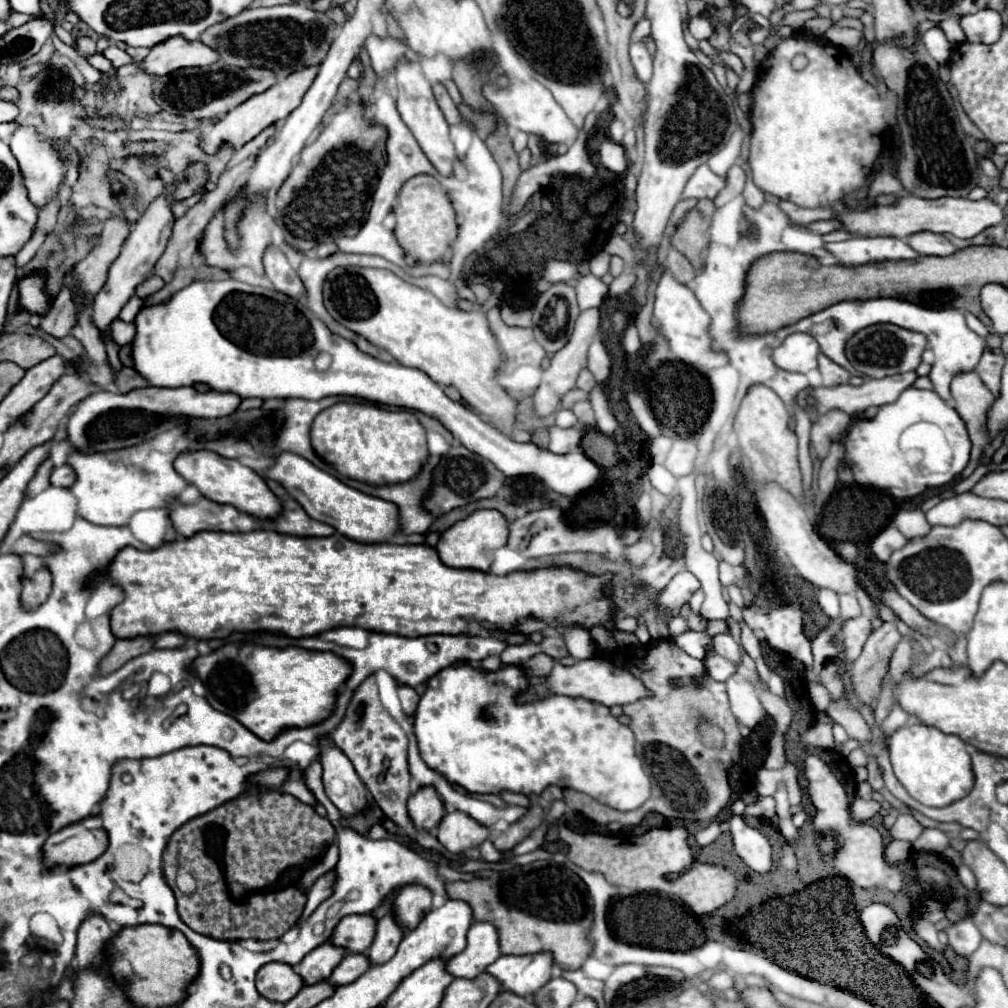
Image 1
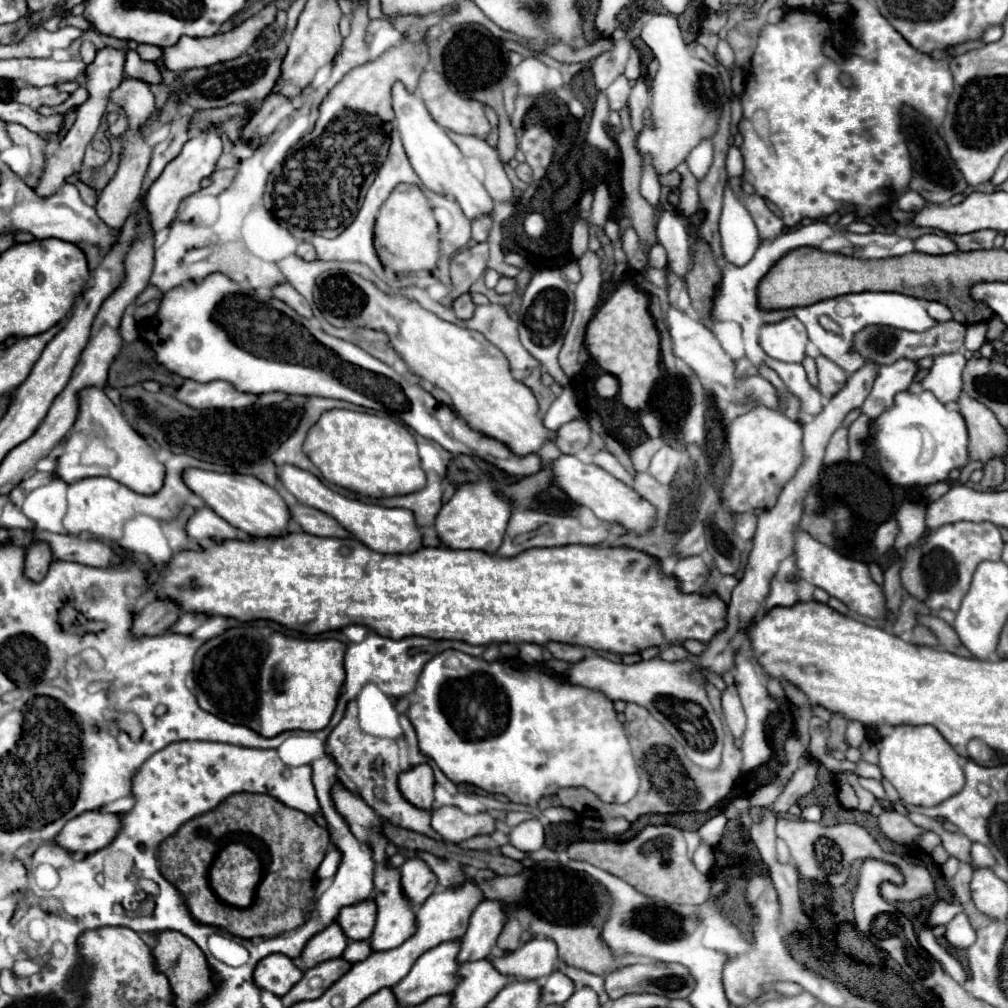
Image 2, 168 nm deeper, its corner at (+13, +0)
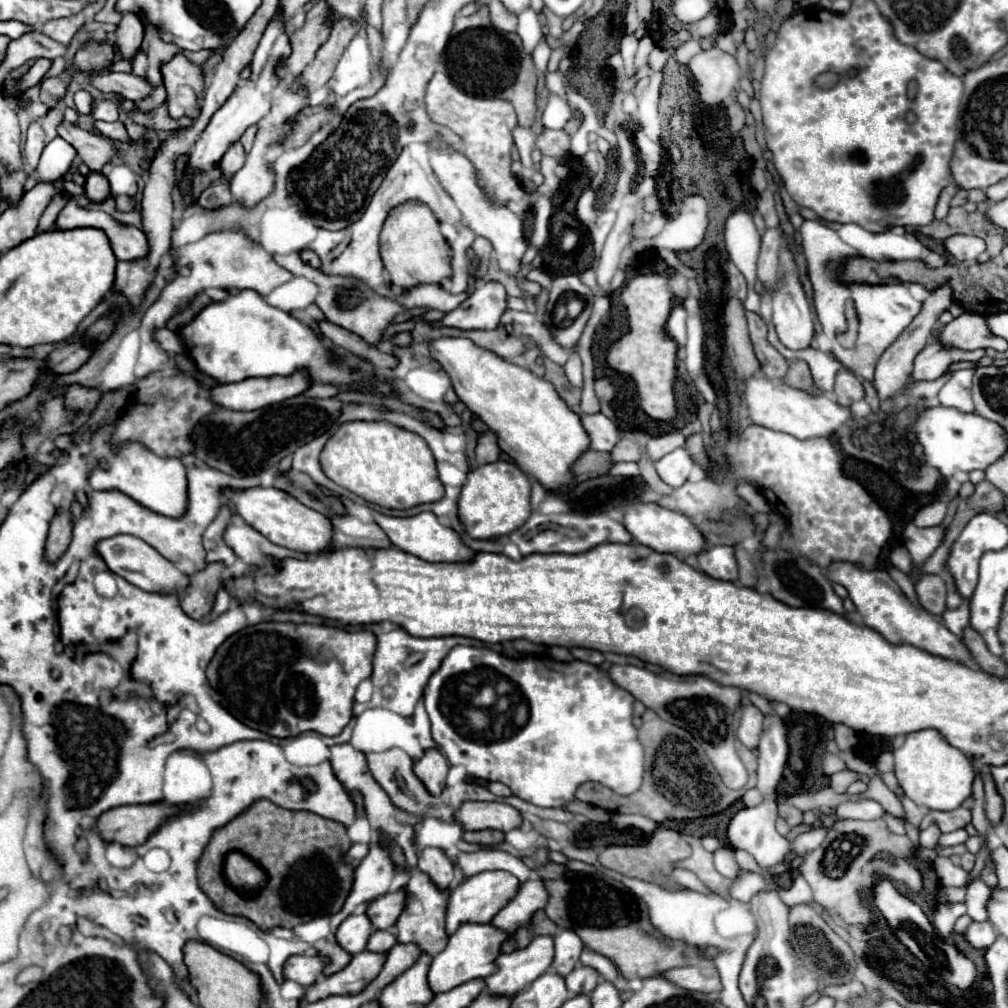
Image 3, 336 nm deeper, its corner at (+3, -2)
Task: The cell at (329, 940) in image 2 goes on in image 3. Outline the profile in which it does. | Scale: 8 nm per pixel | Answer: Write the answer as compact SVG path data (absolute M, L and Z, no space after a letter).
M352 914L340 924L336 938L344 950L348 950L350 954L358 954L366 950L366 942L372 932L374 928L366 914Z

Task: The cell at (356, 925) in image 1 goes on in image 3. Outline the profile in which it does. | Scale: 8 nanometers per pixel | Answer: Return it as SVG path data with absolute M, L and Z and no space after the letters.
M402 888L396 892L388 892L368 906L368 918L372 920L372 926L376 930L392 928L398 920L398 914L402 914Z

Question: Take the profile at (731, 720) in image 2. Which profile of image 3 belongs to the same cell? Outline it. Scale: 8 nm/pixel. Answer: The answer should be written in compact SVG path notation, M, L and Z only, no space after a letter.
M744 706L742 708L738 738L746 748L758 746L758 738L762 736L762 718L764 718L764 714L756 706Z

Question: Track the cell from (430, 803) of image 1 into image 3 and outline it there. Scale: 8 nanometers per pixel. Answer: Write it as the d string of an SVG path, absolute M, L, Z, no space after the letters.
M438 748L426 750L424 756L414 762L414 774L424 782L430 794L440 794L444 790L448 768L446 756Z

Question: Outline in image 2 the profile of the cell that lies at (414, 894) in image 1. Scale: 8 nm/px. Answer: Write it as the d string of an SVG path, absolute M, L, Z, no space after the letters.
M412 858L406 860L404 866L400 868L400 884L408 902L412 906L418 906L434 892L436 876L420 858Z

